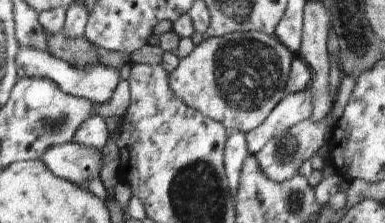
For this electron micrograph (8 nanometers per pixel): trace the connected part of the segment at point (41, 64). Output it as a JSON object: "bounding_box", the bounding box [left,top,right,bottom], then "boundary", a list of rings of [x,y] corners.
{"bounding_box":[17,45,121,103],"boundary":[[[23,45],[19,50],[21,50],[21,53],[17,54],[17,62],[21,62],[20,79],[23,77],[48,78],[53,80],[65,94],[83,97],[92,103],[106,103],[113,96],[121,80],[117,69],[100,63],[93,65],[91,68],[77,68],[51,53],[35,47]]]}

